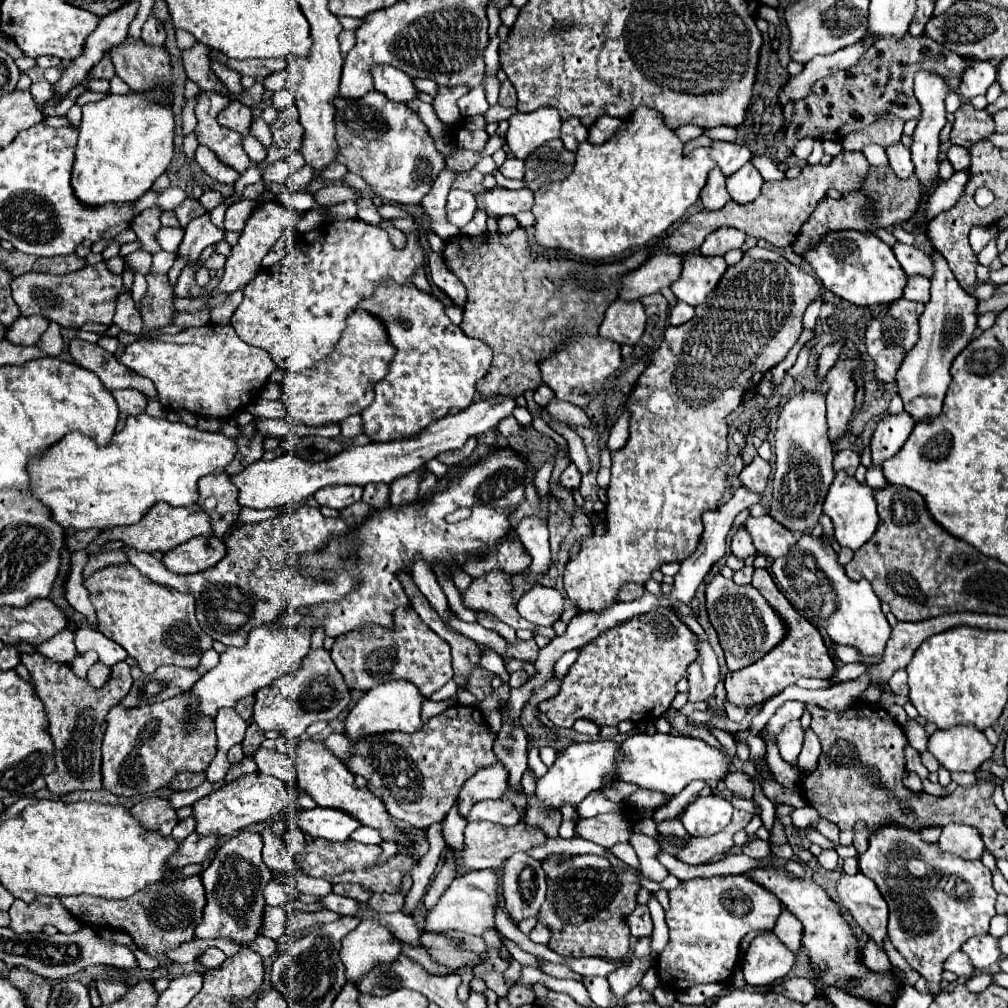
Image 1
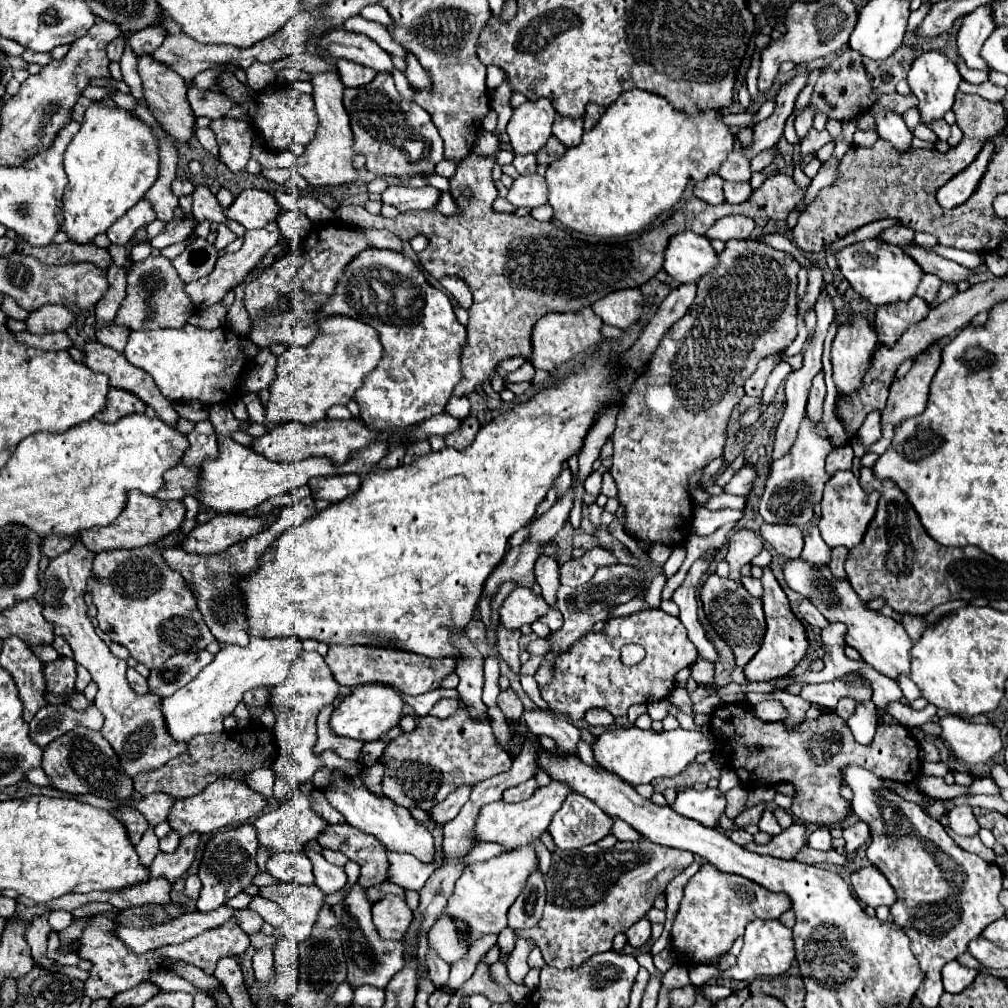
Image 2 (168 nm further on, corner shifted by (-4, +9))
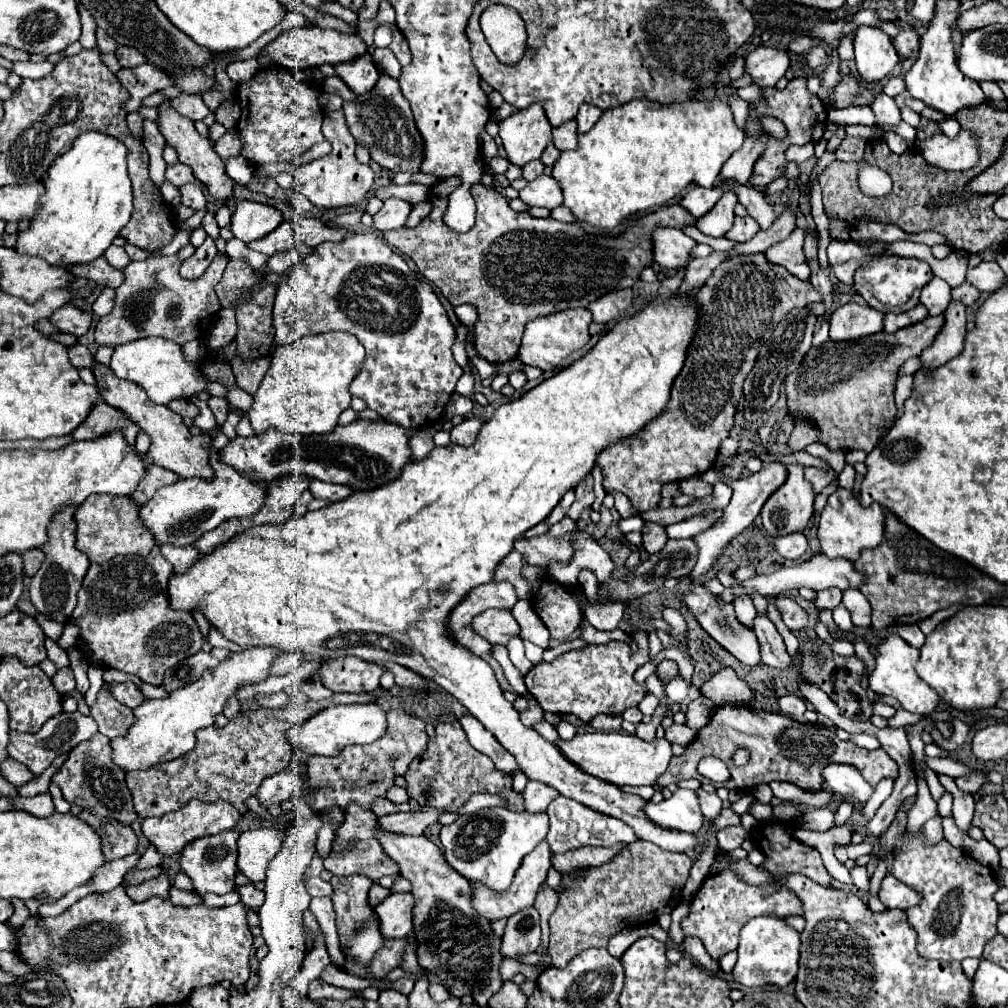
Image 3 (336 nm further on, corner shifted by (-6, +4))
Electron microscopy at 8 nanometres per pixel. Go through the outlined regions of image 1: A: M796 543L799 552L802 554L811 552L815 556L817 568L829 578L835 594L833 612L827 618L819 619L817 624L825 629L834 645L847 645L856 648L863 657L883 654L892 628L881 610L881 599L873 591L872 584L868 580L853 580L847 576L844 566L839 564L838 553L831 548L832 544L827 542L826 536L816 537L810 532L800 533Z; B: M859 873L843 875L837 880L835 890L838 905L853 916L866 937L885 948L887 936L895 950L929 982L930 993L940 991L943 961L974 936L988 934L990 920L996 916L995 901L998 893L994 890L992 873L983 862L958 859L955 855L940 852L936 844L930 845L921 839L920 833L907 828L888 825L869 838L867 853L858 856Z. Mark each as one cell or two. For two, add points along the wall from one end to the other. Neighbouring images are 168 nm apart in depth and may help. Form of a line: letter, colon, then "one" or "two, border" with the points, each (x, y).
A: one
B: two, border (860, 870), (876, 885), (887, 905), (888, 935)

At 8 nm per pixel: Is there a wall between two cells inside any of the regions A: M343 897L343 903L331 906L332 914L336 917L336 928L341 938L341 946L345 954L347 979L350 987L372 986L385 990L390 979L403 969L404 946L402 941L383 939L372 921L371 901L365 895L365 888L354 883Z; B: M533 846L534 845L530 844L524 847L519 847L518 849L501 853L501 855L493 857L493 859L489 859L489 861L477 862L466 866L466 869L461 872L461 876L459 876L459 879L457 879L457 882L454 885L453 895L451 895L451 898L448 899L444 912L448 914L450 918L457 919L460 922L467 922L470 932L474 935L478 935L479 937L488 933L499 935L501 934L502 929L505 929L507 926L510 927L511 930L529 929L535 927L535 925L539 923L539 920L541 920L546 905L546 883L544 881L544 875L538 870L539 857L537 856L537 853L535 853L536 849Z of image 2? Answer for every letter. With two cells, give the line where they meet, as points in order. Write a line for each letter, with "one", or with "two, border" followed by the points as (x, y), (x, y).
A: one
B: two, border (537, 870), (526, 880), (525, 886), (508, 909), (508, 925)

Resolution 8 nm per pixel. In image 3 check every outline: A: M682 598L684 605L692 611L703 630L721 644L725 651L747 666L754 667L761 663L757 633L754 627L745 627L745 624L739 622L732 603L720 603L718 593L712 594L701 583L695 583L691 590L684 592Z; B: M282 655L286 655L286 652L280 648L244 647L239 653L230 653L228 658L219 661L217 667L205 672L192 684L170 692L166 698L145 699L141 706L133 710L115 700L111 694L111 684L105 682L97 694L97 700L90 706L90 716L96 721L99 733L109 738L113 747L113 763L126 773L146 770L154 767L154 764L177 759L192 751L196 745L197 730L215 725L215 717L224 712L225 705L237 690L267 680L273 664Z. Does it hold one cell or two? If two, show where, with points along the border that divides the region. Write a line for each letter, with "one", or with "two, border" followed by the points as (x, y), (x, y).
A: one
B: two, border (133, 710), (134, 720), (125, 735), (109, 740)

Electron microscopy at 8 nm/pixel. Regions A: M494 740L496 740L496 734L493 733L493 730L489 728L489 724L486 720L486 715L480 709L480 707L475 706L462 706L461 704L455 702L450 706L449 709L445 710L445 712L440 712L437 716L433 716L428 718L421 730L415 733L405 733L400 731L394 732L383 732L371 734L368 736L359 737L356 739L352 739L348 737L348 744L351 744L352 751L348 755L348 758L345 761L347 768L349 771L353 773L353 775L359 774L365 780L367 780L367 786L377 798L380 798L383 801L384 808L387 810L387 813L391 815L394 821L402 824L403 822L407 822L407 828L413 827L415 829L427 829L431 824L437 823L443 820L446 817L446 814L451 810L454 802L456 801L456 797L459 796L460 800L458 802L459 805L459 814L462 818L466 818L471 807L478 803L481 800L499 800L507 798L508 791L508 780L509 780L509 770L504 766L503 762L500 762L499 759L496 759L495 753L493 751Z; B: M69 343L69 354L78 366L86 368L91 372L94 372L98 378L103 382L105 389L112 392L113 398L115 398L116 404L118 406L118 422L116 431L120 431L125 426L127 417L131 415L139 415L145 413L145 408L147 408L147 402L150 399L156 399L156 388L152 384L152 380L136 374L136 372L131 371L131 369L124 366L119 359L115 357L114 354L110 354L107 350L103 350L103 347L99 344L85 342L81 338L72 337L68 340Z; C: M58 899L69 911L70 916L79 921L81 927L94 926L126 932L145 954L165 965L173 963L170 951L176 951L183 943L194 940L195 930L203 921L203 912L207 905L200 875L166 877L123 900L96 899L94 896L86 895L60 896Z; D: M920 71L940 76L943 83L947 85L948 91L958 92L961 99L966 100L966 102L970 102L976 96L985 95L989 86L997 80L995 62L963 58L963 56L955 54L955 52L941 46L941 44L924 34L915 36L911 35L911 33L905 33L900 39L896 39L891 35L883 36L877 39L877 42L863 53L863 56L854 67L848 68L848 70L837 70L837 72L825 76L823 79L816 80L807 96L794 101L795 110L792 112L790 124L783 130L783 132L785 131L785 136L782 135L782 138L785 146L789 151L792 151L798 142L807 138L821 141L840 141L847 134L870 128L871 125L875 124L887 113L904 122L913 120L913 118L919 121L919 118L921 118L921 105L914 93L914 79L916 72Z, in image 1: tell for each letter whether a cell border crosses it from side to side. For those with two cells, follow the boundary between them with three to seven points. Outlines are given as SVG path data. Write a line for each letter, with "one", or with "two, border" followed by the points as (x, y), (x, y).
A: two, border (496, 759), (493, 763), (481, 767), (460, 788), (459, 795)
B: two, border (112, 393), (116, 388), (133, 388), (144, 393), (149, 399)
C: one
D: two, border (971, 60), (971, 67), (962, 76), (958, 91)

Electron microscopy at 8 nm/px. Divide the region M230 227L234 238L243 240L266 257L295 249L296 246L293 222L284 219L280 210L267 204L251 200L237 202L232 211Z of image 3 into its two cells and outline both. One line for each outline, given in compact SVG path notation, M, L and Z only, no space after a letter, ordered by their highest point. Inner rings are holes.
M241 200L232 211L230 227L234 238L251 243L273 232L283 219L283 213L273 206Z
M283 219L281 224L268 235L261 239L248 243L253 250L262 252L266 257L276 255L279 251L295 249L296 238L293 233L293 222L290 219Z

